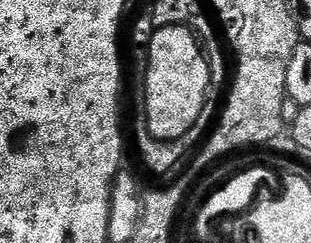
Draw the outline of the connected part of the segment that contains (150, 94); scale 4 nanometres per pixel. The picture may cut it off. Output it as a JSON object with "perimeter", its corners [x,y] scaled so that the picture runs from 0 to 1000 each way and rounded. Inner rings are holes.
{"perimeter":[[[521,107],[498,128],[502,144],[476,173],[476,292],[463,305],[463,453],[476,465],[476,535],[486,564],[514,584],[563,593],[617,535],[617,514],[643,486],[656,453],[656,416],[675,391],[675,342],[685,292],[669,288],[646,177],[633,144],[601,107]]]}

